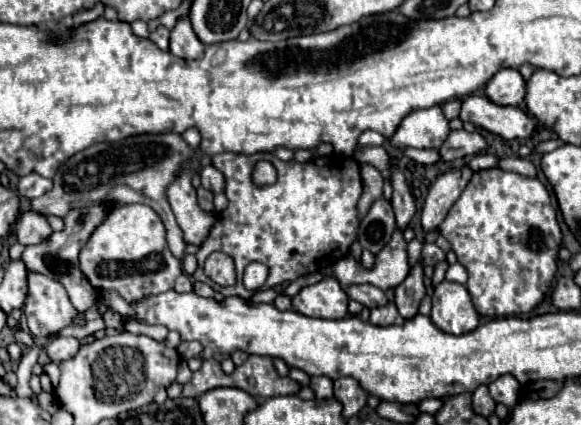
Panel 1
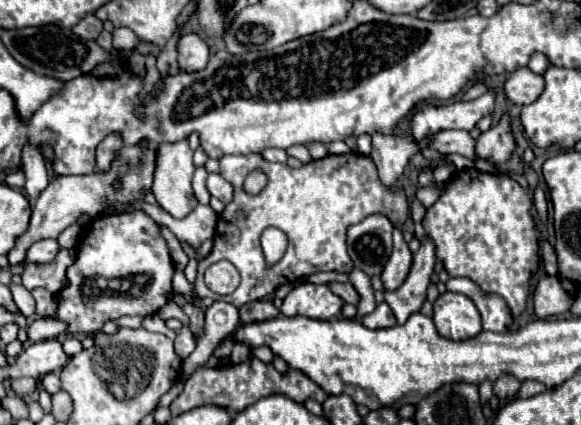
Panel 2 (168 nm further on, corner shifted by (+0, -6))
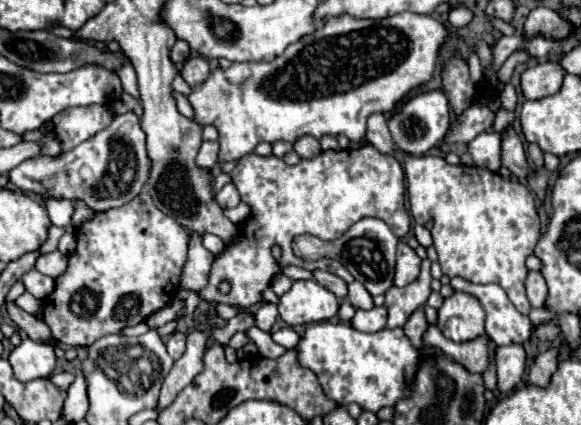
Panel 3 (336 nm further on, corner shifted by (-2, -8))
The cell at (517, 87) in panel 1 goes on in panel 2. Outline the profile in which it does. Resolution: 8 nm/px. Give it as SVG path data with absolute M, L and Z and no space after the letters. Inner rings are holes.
M528 66L514 70L504 84L508 100L518 106L532 104L534 100L538 100L538 96L542 94L542 88L544 88L544 76L534 74Z

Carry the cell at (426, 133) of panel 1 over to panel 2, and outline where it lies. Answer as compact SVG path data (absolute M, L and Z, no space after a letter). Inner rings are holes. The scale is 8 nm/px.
M446 130L430 138L430 148L442 154L460 154L468 160L476 160L476 140L466 130Z

